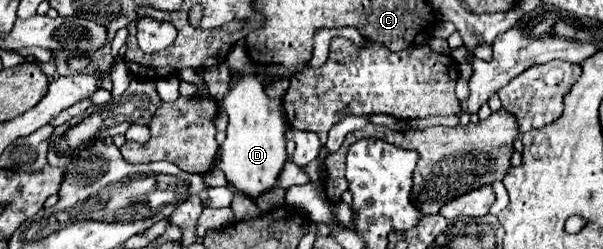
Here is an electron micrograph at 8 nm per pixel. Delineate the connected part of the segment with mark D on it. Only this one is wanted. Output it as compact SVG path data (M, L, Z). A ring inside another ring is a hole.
M236 45L228 57L226 63L232 71L244 73L238 85L230 91L230 95L224 99L224 109L228 113L228 129L226 129L226 141L220 145L220 157L216 159L216 165L226 173L226 179L230 185L234 185L238 191L250 195L256 199L262 191L272 189L282 165L286 163L286 141L284 133L288 129L284 119L284 107L282 101L270 99L264 93L264 85L256 79L254 67L250 65L248 53L244 47Z

